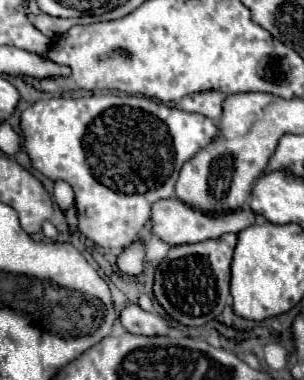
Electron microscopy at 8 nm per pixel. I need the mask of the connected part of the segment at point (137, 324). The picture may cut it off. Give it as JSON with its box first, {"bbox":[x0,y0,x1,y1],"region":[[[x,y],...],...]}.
{"bbox":[119,304,169,336],"region":[[[129,304],[121,310],[119,320],[123,328],[131,334],[143,334],[143,336],[165,336],[169,332],[169,326],[165,318],[159,314],[151,314],[139,308],[139,304]]]}

